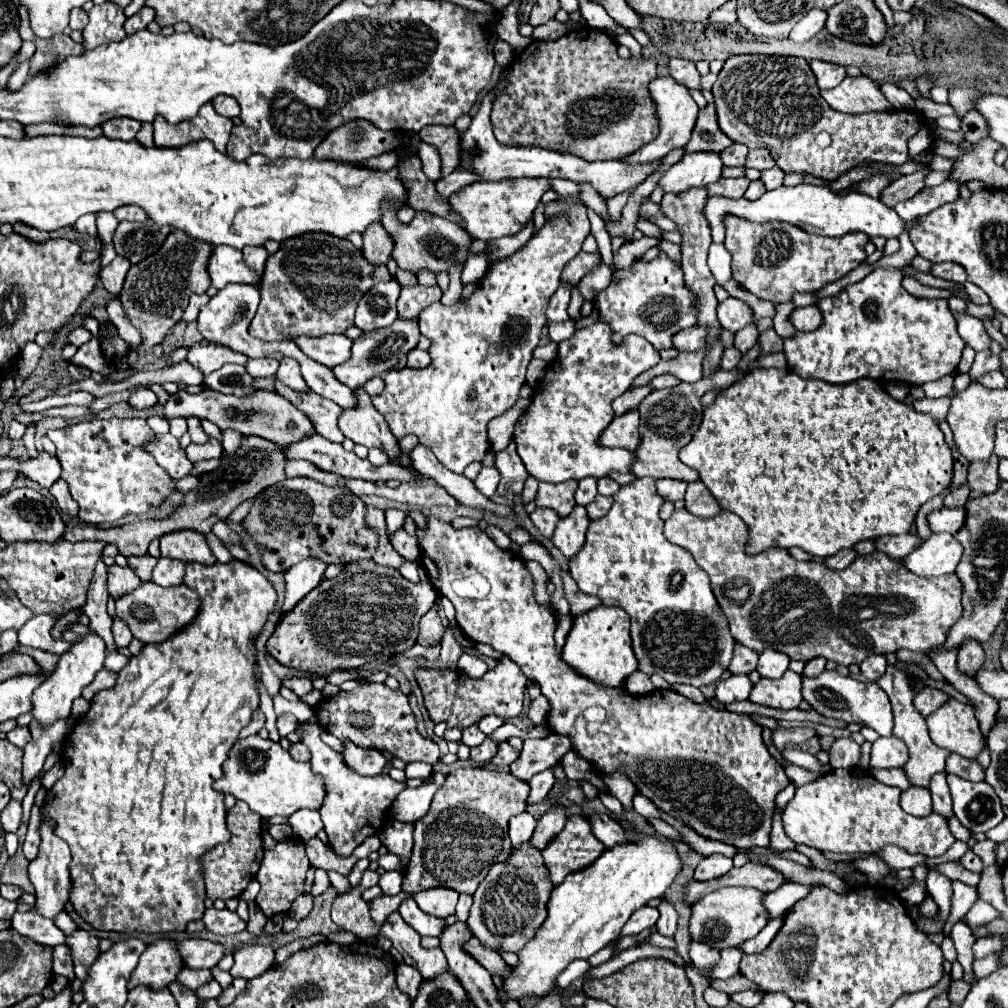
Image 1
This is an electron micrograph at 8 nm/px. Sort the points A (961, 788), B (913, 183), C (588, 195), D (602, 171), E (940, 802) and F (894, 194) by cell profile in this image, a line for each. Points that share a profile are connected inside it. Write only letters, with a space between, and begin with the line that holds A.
A
B F
C
D
E

